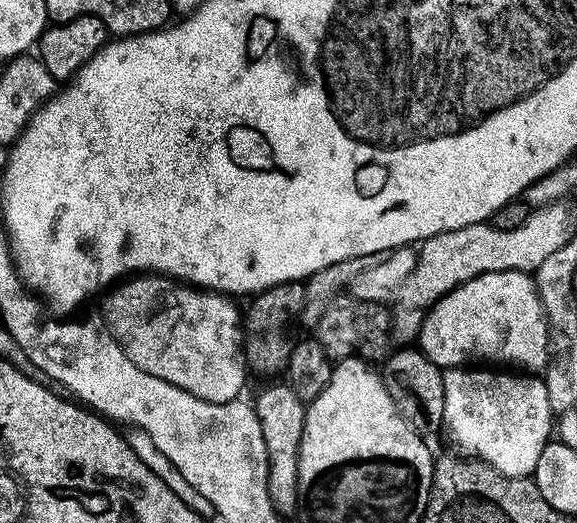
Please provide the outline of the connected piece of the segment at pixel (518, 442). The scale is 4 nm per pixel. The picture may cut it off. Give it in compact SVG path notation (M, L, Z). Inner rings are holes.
M451 368L444 373L443 383L445 384L445 412L443 413L442 429L447 430L447 434L456 442L458 453L468 458L477 458L481 462L487 462L501 474L506 474L508 478L525 478L534 475L537 468L537 460L541 457L541 452L553 434L553 411L549 404L549 394L545 392L545 384L542 377L532 376L527 372L507 372L502 374L499 368Z

